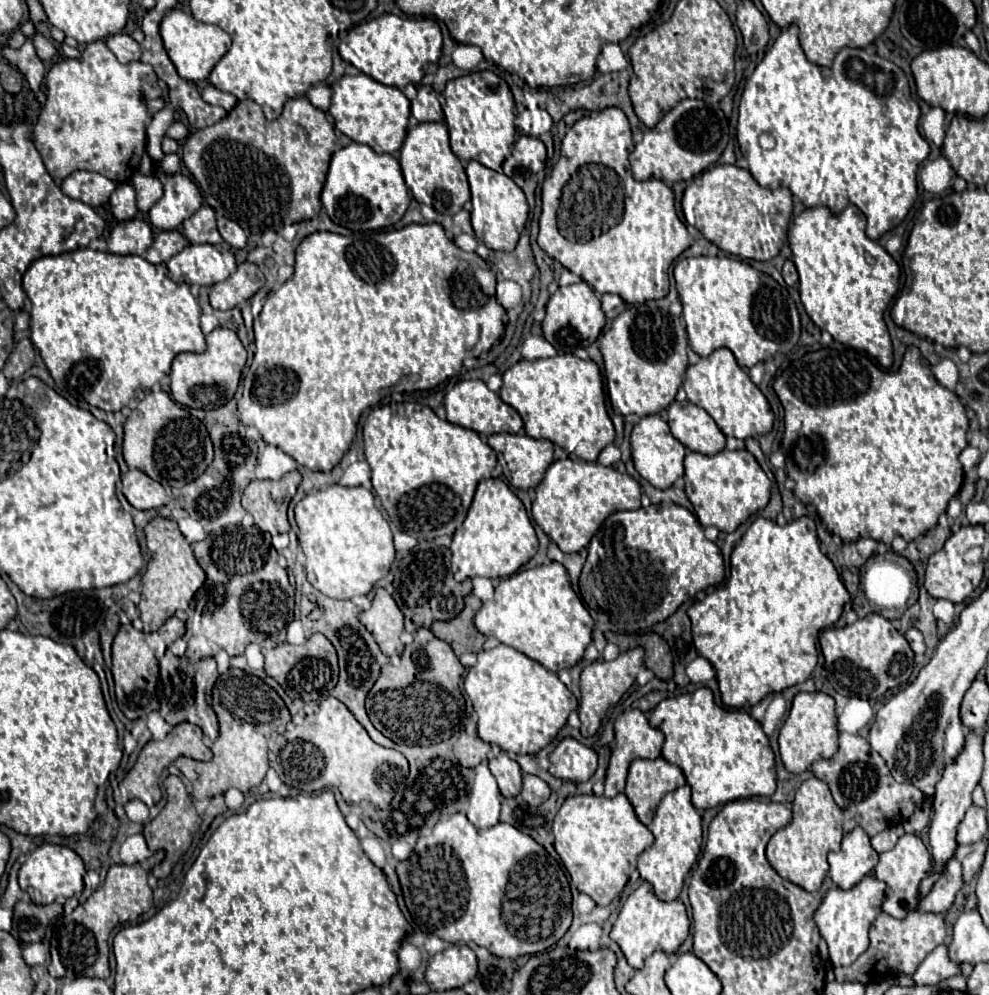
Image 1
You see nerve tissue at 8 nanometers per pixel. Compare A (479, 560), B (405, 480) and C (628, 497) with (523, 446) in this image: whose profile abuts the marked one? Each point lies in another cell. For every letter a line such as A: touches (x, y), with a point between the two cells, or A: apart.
A: touches (506, 481)
B: touches (493, 451)
C: touches (543, 473)

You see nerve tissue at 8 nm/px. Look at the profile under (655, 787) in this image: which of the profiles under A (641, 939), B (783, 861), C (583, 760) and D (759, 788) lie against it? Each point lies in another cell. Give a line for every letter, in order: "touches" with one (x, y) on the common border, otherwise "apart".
A: apart
B: apart
C: apart
D: touches (676, 765)

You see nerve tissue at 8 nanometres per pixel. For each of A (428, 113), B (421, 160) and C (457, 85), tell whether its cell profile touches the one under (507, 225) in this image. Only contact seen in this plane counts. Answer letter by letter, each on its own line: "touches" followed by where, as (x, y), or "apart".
A: apart
B: touches (467, 181)
C: touches (484, 166)

